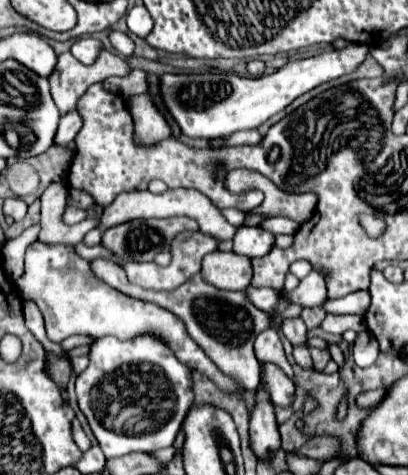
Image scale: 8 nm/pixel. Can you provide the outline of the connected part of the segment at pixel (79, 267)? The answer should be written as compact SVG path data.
M40 240L32 242L26 250L24 276L16 282L16 288L24 300L32 300L40 308L46 324L46 334L52 342L62 342L72 334L90 334L90 336L112 334L120 340L128 340L138 334L152 332L170 344L180 362L212 378L218 384L218 388L226 392L240 390L236 382L220 374L218 366L200 350L200 346L196 346L196 342L192 342L192 338L188 338L184 322L180 322L172 312L152 302L130 298L110 288L106 282L100 282L100 278L92 274L90 262L80 258L74 246L42 244Z

